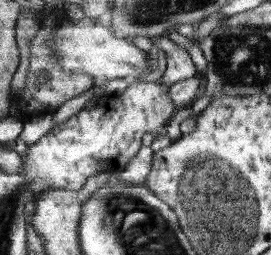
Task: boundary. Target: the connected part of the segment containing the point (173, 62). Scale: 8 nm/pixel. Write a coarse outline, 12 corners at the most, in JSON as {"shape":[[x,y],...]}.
{"shape":[[167,35],[151,38],[167,54],[167,74],[159,80],[174,85],[192,79],[192,57]]}

